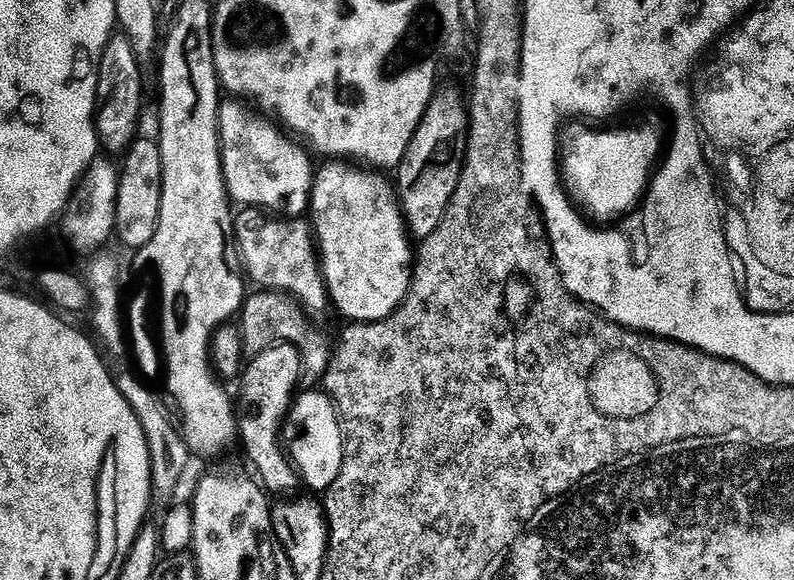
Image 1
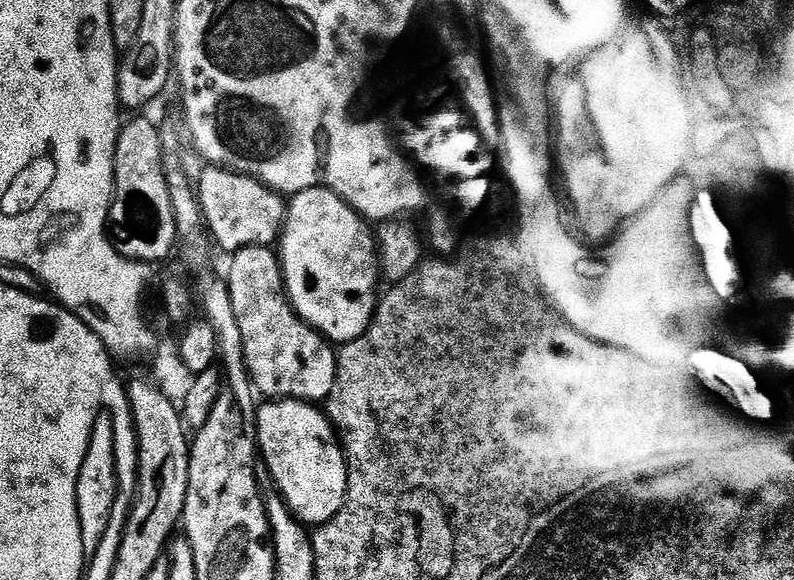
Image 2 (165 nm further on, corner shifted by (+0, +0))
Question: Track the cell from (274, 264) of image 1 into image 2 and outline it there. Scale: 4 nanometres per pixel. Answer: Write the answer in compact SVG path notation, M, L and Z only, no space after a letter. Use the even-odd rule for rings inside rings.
M255 244L249 248L239 248L236 252L227 253L226 260L228 265L222 271L222 279L224 285L228 288L228 297L230 298L230 306L234 312L234 318L238 322L238 334L241 335L242 346L244 347L244 366L246 376L252 379L252 384L258 391L264 395L269 401L273 400L301 400L303 402L324 402L327 401L330 390L334 386L334 378L336 377L336 358L337 353L334 351L333 345L325 340L319 332L309 328L295 312L292 311L287 297L282 291L282 277L280 274L280 264L277 255L271 247L263 244Z

